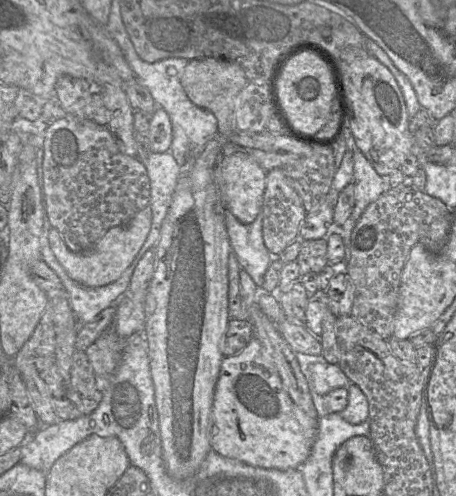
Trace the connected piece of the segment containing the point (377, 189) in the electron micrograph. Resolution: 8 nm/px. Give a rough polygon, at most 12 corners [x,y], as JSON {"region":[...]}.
{"region":[[353,149],[355,205],[331,232],[344,242],[346,260],[352,231],[366,207],[387,189],[364,154]]}

